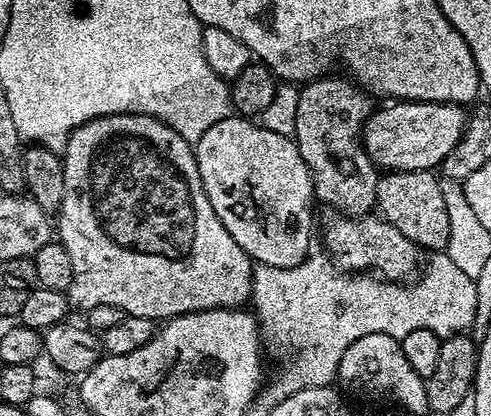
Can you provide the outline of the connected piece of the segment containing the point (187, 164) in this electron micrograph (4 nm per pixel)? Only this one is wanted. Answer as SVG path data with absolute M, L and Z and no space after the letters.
M103 115L83 123L74 129L68 137L68 143L62 152L64 164L64 200L54 219L54 227L58 232L58 241L70 253L70 261L74 265L74 281L66 293L68 302L73 308L81 307L86 313L94 309L94 305L114 305L122 309L125 315L146 317L153 321L167 321L175 315L185 315L195 311L209 311L219 307L240 309L252 298L253 260L234 241L234 237L218 221L218 213L214 213L214 205L210 205L210 197L206 197L202 177L198 173L196 153L193 144L186 142L170 125L149 115Z

